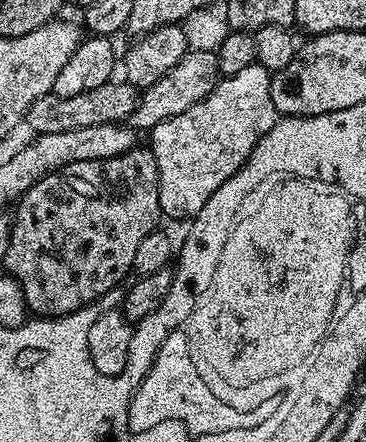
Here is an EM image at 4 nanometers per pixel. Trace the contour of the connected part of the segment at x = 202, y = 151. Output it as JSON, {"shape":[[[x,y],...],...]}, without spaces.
{"shape":[[[255,64],[217,83],[209,97],[194,103],[190,111],[174,115],[150,130],[150,148],[158,163],[160,176],[160,211],[165,218],[191,219],[234,175],[256,150],[256,144],[274,127],[278,114],[270,99],[272,74]]]}

